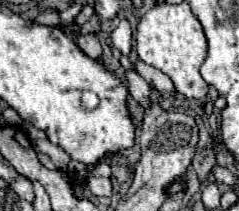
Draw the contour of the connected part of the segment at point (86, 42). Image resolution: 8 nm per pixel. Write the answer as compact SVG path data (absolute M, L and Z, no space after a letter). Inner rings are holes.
M98 33L80 35L80 37L76 39L76 43L78 43L78 47L80 47L88 57L100 59L100 55L102 55L102 43L100 43L100 39L98 39Z

